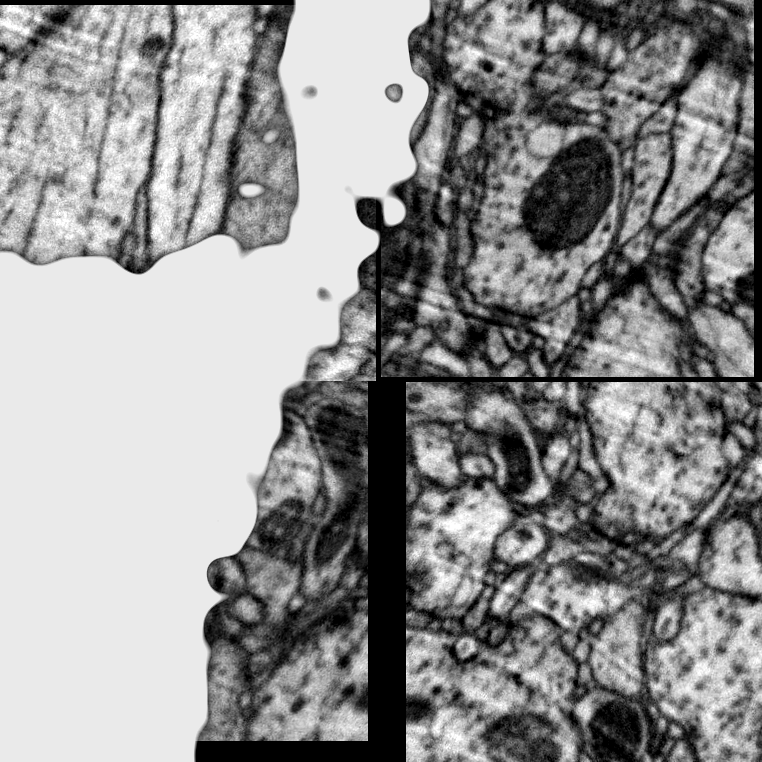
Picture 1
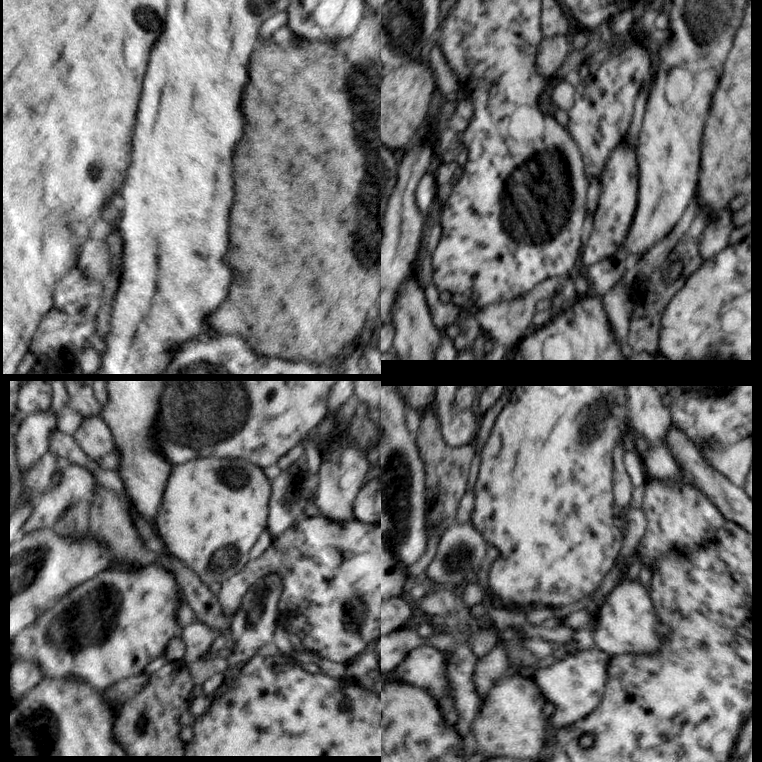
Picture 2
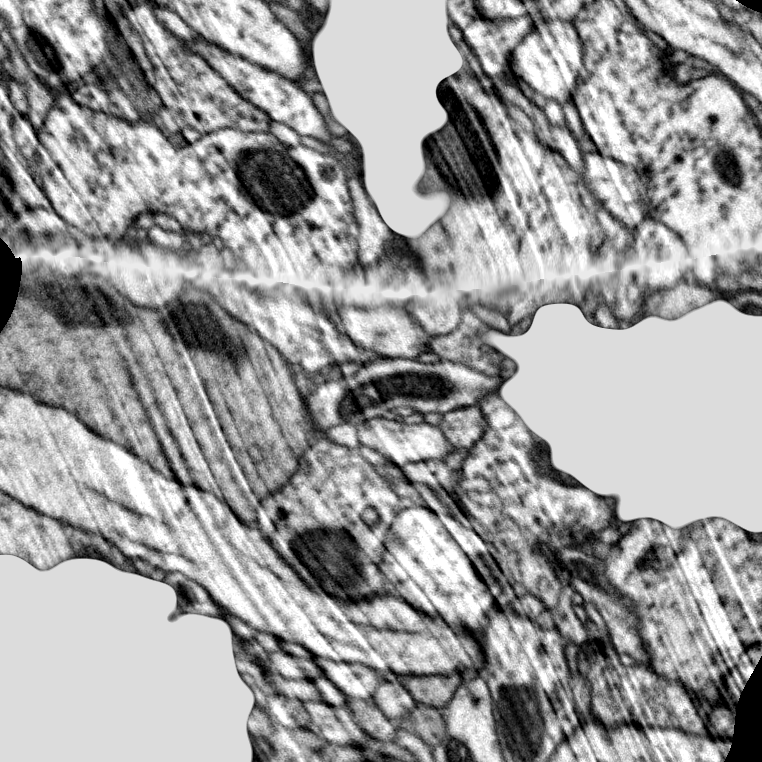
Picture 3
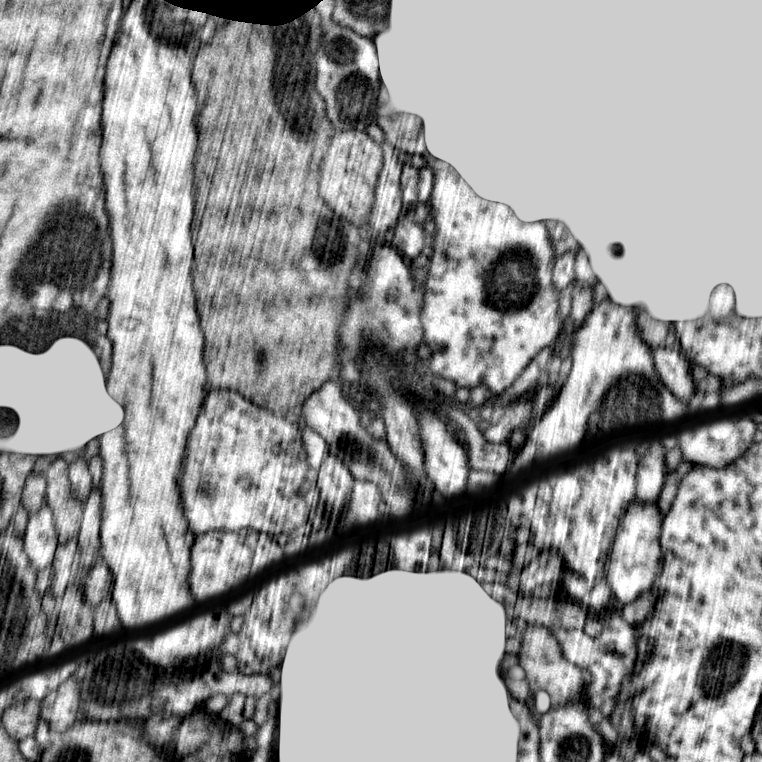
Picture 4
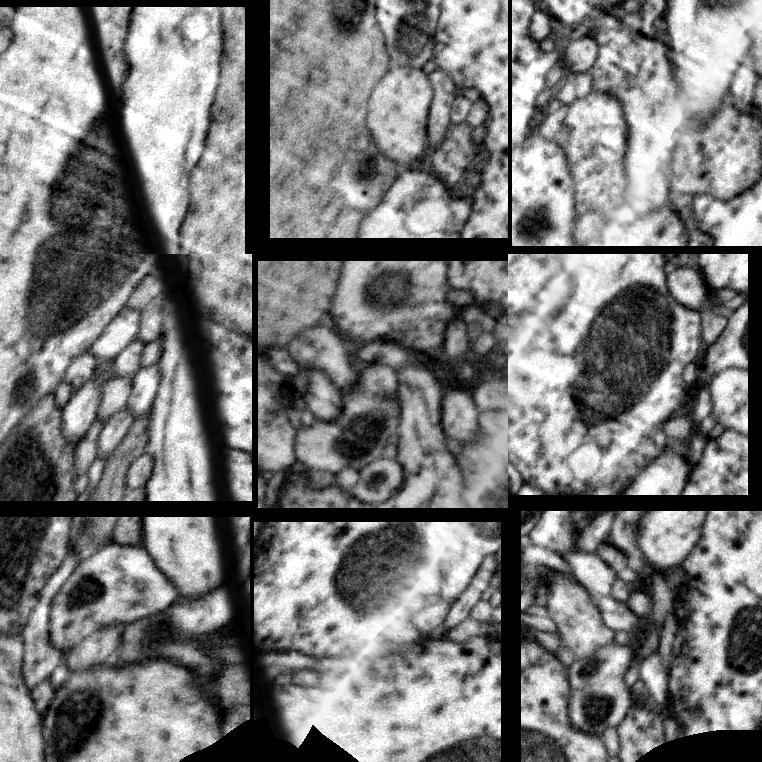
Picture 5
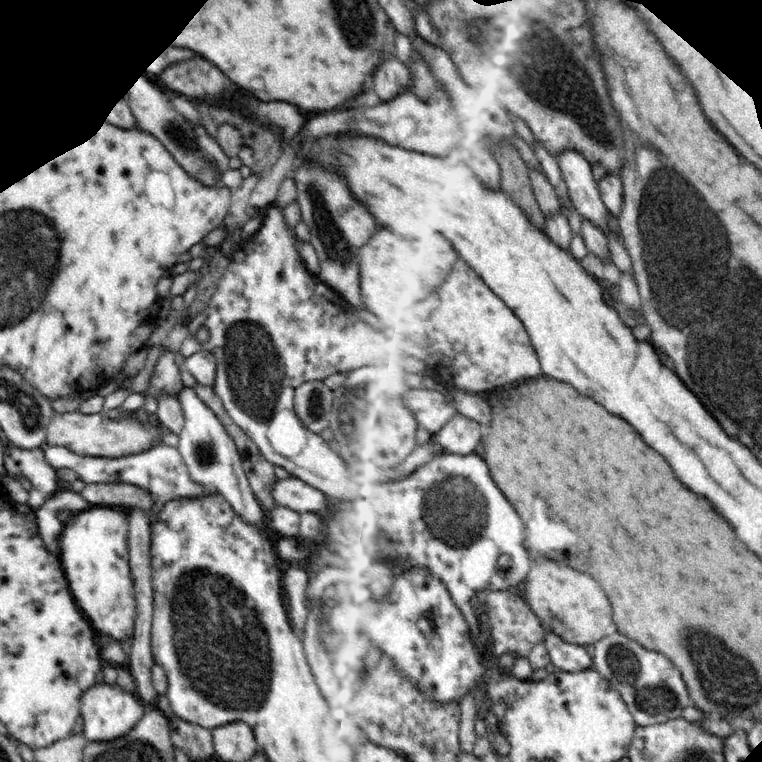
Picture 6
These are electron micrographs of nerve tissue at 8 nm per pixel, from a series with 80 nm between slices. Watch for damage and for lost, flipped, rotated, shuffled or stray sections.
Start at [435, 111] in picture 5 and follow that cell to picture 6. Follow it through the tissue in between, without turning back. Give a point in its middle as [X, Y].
[573, 659]

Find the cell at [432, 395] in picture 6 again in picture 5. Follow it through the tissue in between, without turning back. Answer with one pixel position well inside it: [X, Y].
[325, 399]

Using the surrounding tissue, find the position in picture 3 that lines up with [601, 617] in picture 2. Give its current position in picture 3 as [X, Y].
[616, 211]

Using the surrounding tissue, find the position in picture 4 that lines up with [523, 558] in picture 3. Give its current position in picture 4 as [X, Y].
[266, 610]

